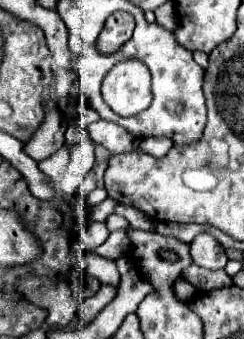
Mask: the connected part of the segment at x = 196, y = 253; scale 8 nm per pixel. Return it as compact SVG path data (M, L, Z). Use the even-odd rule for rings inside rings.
M200 232L190 242L190 256L194 264L208 268L208 270L222 270L228 262L226 248L208 232Z

